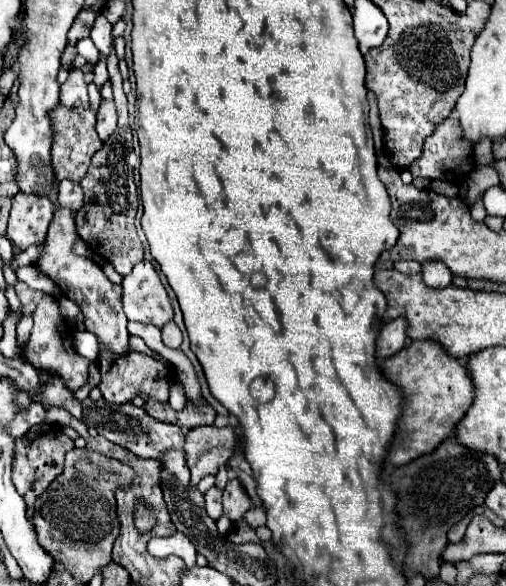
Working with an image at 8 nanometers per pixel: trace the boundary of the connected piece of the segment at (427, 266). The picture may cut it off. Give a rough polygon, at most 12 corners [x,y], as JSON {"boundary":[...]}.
{"boundary":[[423,261],[423,281],[447,287],[451,271],[441,261]]}

